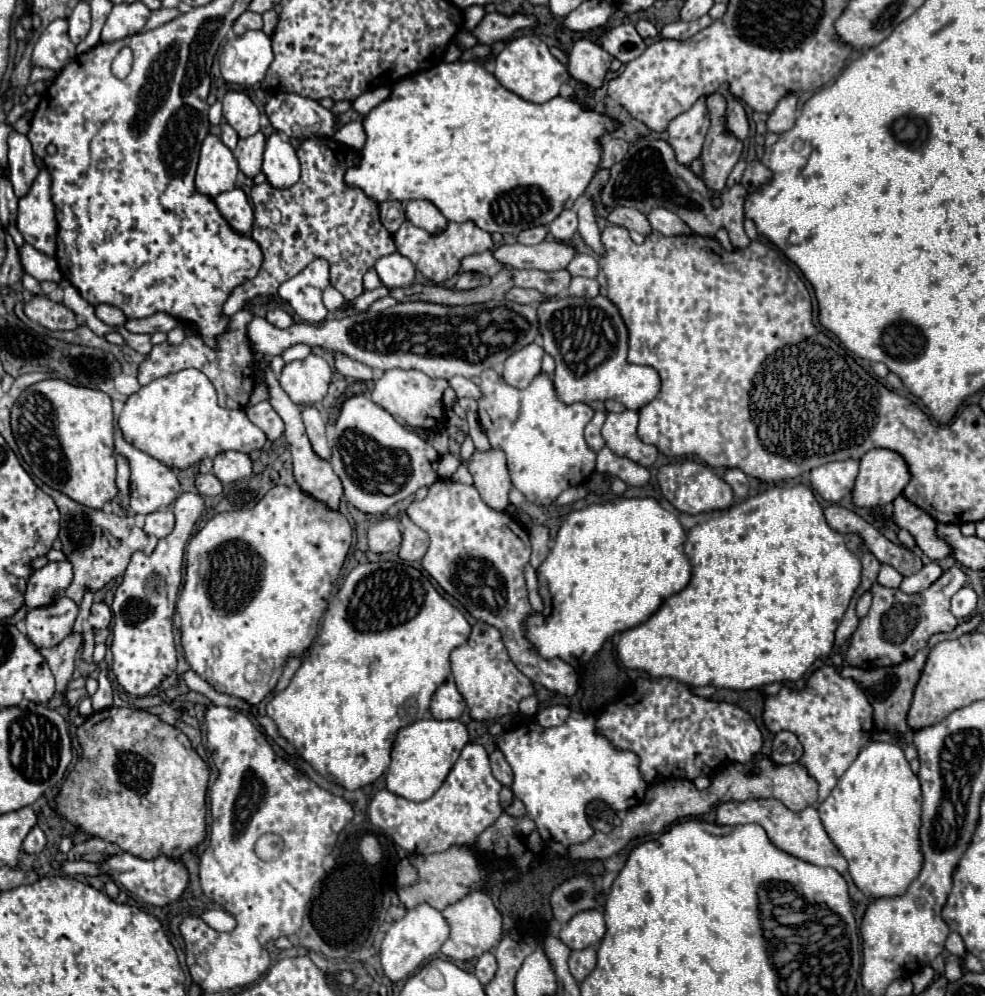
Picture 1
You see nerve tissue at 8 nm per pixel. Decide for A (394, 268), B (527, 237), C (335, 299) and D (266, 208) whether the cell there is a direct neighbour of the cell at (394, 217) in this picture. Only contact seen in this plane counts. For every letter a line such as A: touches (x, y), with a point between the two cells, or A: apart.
A: apart
B: apart
C: apart
D: touches (381, 222)

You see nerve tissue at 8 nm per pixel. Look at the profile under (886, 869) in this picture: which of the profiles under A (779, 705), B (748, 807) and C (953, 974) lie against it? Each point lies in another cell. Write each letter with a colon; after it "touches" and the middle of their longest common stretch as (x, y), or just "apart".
A: touches (843, 772)
B: touches (830, 838)
C: apart

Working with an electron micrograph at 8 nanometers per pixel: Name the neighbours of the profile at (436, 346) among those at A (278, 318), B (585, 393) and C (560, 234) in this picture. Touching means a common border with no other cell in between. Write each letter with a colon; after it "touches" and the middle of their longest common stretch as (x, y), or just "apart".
A: touches (277, 326)
B: touches (539, 322)
C: apart

